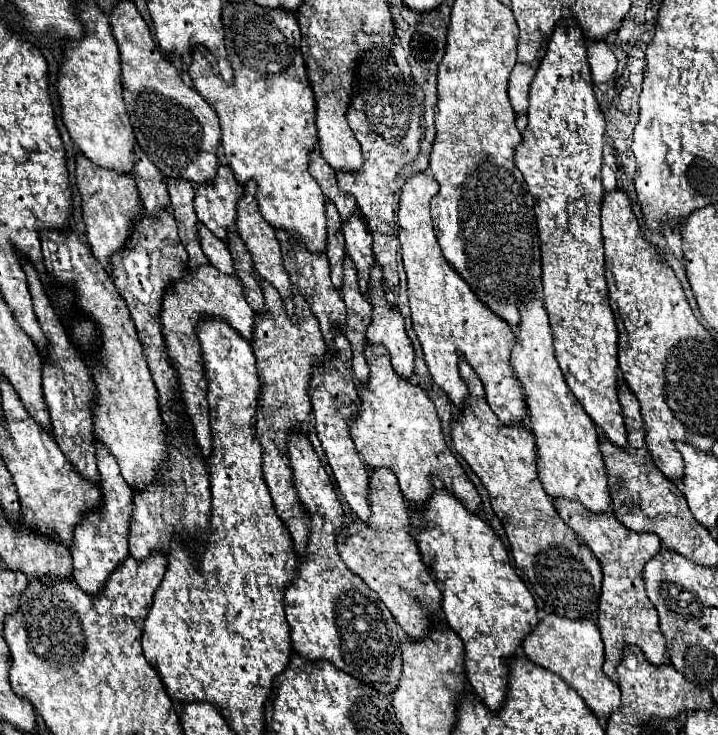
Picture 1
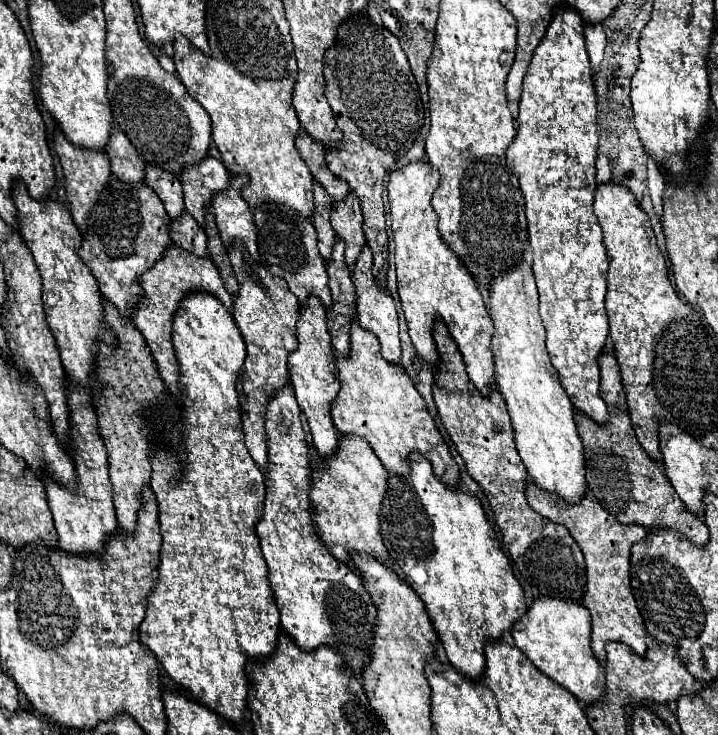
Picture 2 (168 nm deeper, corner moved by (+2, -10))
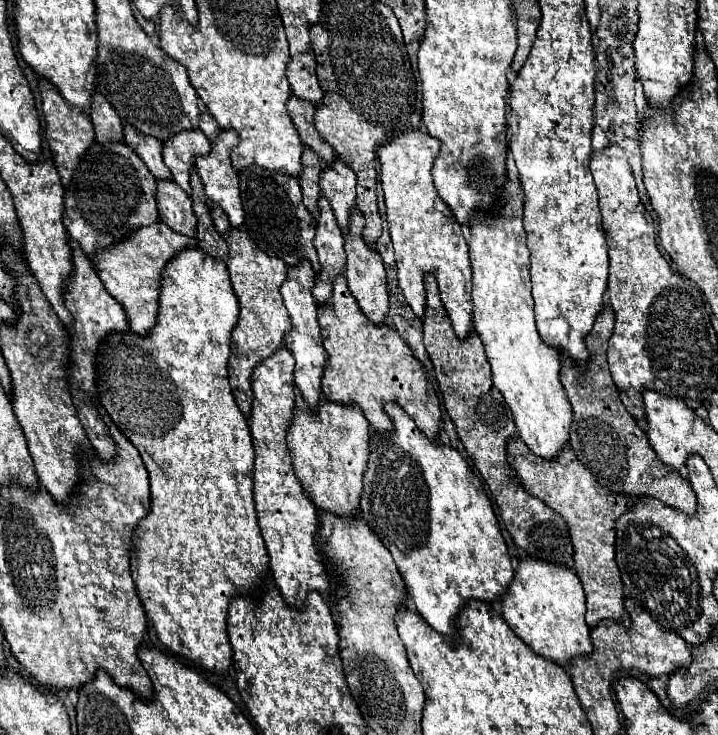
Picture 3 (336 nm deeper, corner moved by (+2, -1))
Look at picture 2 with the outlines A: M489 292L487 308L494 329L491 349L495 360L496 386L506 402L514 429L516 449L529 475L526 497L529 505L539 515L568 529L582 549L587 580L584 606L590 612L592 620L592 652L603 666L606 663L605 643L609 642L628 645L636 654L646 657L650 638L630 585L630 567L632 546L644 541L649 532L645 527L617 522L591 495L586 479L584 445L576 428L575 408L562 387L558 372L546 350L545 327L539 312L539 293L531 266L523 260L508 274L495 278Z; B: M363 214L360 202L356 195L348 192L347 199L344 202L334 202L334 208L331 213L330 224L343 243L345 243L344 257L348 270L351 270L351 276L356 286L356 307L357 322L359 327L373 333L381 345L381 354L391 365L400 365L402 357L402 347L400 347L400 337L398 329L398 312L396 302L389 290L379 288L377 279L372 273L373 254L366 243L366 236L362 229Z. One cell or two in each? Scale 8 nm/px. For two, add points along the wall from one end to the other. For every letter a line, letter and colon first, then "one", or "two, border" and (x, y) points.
A: two, border (530, 481), (570, 504), (578, 504), (587, 495), (590, 495)
B: two, border (366, 245), (360, 250), (353, 270)

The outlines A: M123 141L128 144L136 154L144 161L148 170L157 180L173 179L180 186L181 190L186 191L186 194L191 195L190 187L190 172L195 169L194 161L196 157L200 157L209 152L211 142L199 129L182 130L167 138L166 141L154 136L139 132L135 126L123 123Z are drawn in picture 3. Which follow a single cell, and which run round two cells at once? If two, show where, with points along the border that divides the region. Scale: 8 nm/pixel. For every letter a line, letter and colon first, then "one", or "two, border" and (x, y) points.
A: two, border (163, 141), (161, 159), (172, 178)

